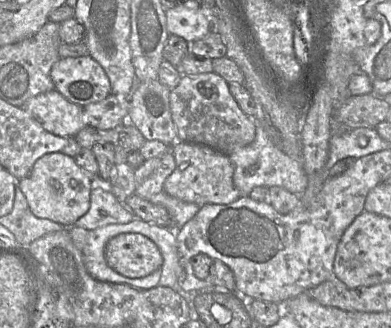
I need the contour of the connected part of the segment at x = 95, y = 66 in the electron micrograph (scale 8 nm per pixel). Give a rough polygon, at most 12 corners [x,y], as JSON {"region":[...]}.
{"region":[[89,55],[60,58],[55,90],[84,107],[111,94]]}

